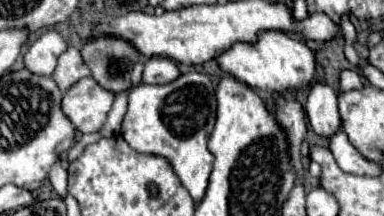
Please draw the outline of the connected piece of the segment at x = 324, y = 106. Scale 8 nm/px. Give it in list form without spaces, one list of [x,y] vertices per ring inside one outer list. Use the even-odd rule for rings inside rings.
[[[315,81],[309,87],[305,111],[307,111],[309,127],[315,133],[327,137],[339,129],[341,119],[339,119],[337,101],[339,101],[339,95],[337,95],[335,87],[327,85],[325,81]]]

